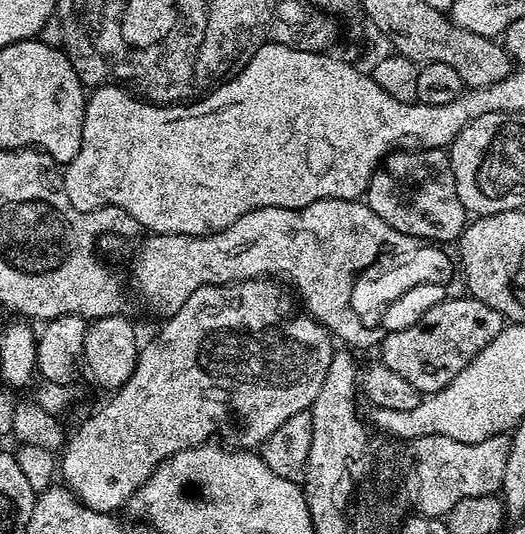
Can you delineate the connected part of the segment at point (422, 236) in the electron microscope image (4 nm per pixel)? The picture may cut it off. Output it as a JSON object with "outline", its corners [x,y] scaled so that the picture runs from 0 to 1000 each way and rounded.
{"outline":[[[842,277],[749,281],[731,294],[730,311],[716,316],[701,343],[697,380],[750,431],[792,442],[804,453],[874,451],[893,418],[895,401],[872,371],[865,341],[861,294]]]}

